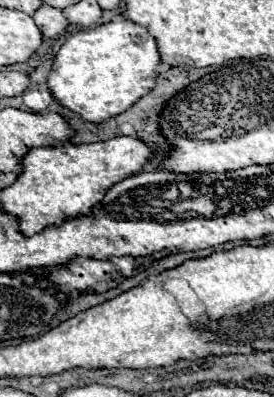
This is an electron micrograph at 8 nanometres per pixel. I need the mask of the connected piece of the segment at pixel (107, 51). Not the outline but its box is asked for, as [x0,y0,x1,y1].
[47,18,159,124]

